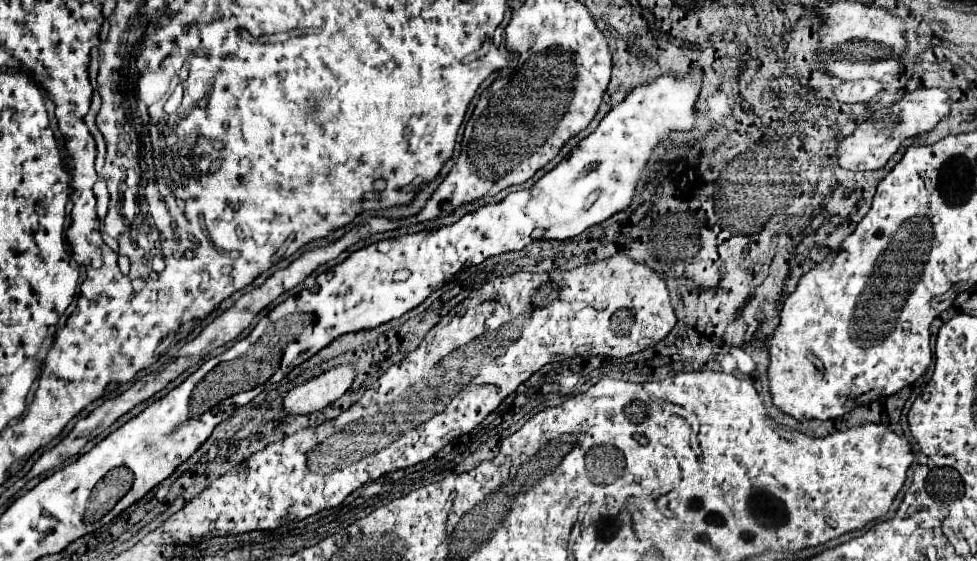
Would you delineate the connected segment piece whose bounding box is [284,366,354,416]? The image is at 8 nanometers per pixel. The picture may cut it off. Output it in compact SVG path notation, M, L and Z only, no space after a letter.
M352 366L330 368L328 372L290 390L284 398L284 410L288 414L298 414L298 416L324 410L350 388L352 380L354 380Z

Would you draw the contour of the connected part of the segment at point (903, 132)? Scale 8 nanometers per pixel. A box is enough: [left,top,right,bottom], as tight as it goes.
[838,88,950,172]

